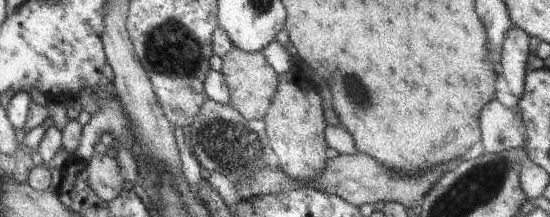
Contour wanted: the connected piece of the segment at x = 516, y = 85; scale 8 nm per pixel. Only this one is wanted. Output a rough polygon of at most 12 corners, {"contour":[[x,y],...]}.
{"contour":[[512,25],[502,48],[501,74],[511,94],[524,91],[530,37]]}

